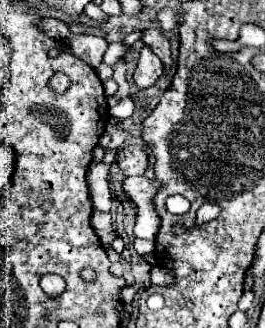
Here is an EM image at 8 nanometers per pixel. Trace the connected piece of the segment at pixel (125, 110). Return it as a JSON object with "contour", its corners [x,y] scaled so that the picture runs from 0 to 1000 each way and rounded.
{"contour":[[[472,299],[457,305],[430,326],[408,332],[408,348],[419,357],[438,357],[453,363],[475,363],[491,357],[506,341],[506,317],[491,299]]]}

